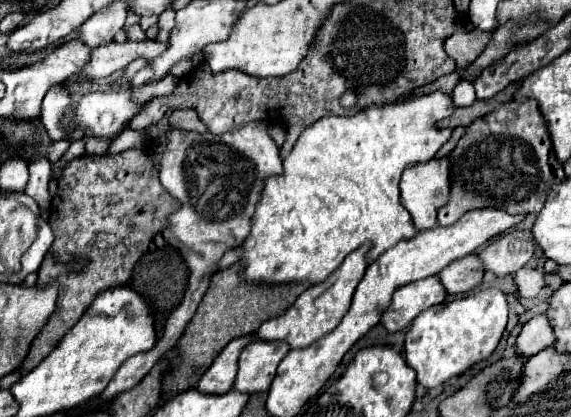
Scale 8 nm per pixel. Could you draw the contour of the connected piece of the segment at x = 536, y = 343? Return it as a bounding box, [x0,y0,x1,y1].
[516,314,554,358]

